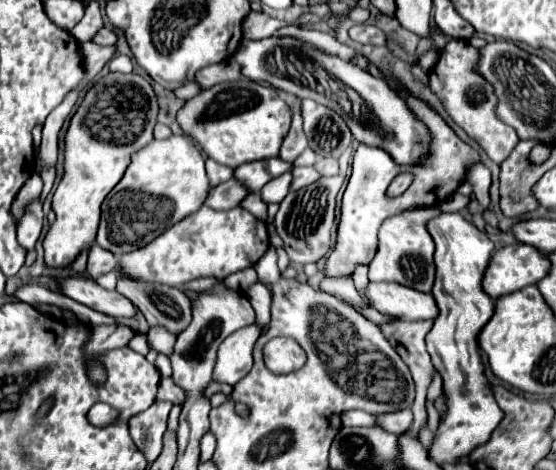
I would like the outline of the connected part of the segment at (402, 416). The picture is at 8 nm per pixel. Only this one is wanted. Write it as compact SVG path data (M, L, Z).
M411 408L399 410L399 412L389 412L389 414L377 414L377 426L393 432L393 434L403 434L411 428L413 424L413 414Z

